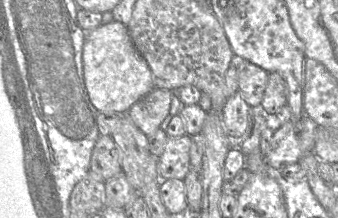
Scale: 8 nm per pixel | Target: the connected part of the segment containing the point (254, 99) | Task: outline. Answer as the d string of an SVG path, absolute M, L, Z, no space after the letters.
M247 59L236 61L238 72L238 92L251 107L260 106L268 82L268 72Z

